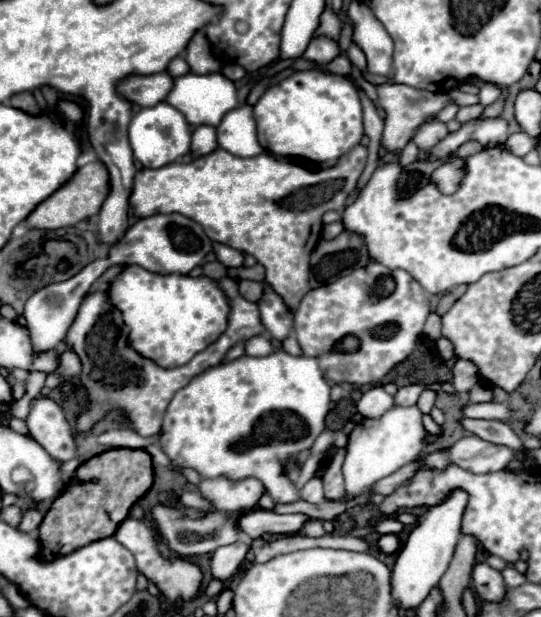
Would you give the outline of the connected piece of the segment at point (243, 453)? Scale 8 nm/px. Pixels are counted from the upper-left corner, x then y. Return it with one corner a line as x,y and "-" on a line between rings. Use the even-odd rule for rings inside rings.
282,350
260,358
242,356
204,370
194,376
188,386
176,392
164,414
160,446
178,468
192,468
202,478
256,478
264,484
266,494
276,504
292,504
300,500
300,492
288,474
288,464
294,462
302,450
308,450
320,436
328,410
330,386
324,380
316,358
290,356

